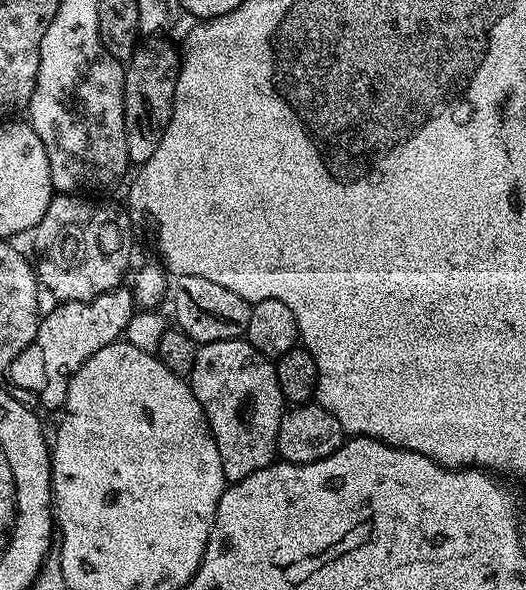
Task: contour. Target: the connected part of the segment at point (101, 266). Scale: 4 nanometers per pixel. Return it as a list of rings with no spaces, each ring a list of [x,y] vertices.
[[[59,194],[52,197],[47,211],[33,231],[35,246],[39,249],[37,278],[42,289],[59,302],[91,302],[97,296],[124,285],[127,265],[131,262],[131,222],[123,210],[115,206],[102,206],[99,202],[86,202],[86,197]]]

